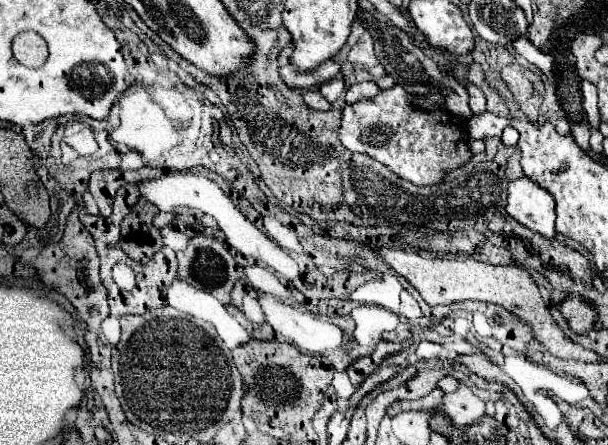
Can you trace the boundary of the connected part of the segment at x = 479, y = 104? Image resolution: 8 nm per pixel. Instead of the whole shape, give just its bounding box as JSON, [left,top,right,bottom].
[467,84,485,114]

